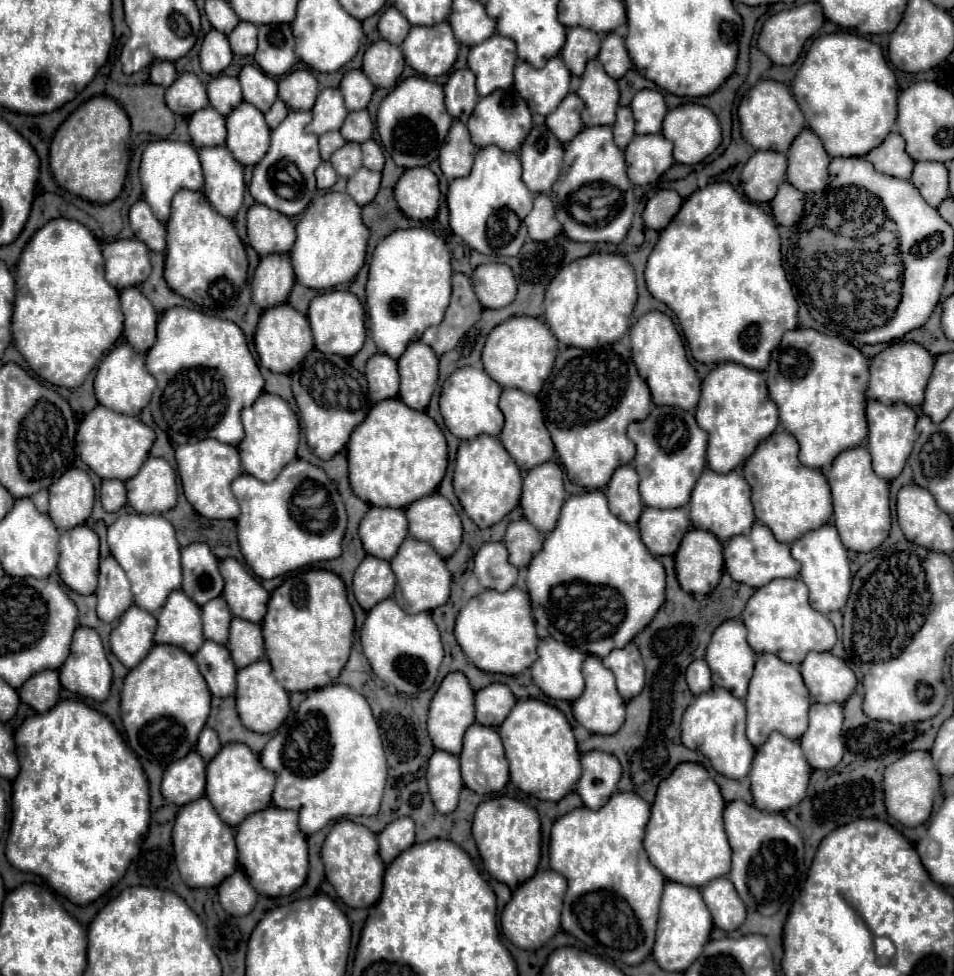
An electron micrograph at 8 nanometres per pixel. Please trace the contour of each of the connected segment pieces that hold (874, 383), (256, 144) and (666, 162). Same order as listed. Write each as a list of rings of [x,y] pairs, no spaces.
[[[895,343],[891,347],[887,347],[885,351],[881,351],[879,355],[875,355],[871,359],[871,377],[869,377],[869,387],[867,387],[867,399],[877,399],[883,401],[885,405],[891,405],[891,401],[907,401],[907,405],[915,405],[919,407],[923,403],[923,393],[925,393],[925,385],[931,377],[931,369],[933,369],[935,357],[925,351],[921,345],[917,343]]]
[[[243,101],[227,115],[225,147],[241,165],[257,165],[267,153],[269,127],[263,113],[251,103]]]
[[[661,133],[635,135],[625,149],[627,175],[633,185],[655,183],[671,165],[671,141]]]

